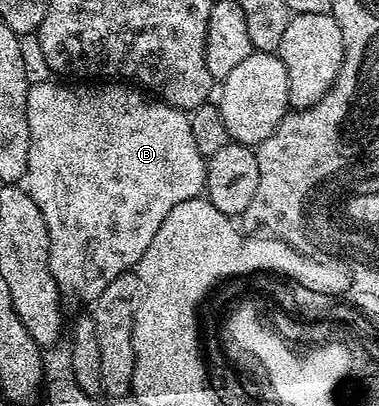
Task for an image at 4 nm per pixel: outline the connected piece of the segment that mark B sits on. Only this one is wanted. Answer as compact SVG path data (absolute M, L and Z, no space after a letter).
M49 81L29 86L26 97L26 117L30 125L30 157L22 186L30 193L30 197L34 197L38 209L42 209L42 217L46 221L46 233L48 234L50 273L57 286L65 296L89 295L89 297L95 297L100 294L100 290L107 283L114 281L114 277L131 272L139 264L150 241L154 241L154 233L158 233L162 221L166 221L166 213L170 213L170 209L174 209L174 205L182 205L182 201L199 196L203 192L206 156L198 153L198 145L194 145L194 133L190 133L189 116L185 112L179 111L178 108L171 107L169 103L153 101L146 97L143 90L132 85L125 85L120 81L97 86L100 87L97 91L91 91L88 88L91 86L88 85L67 87L64 83L67 82Z

